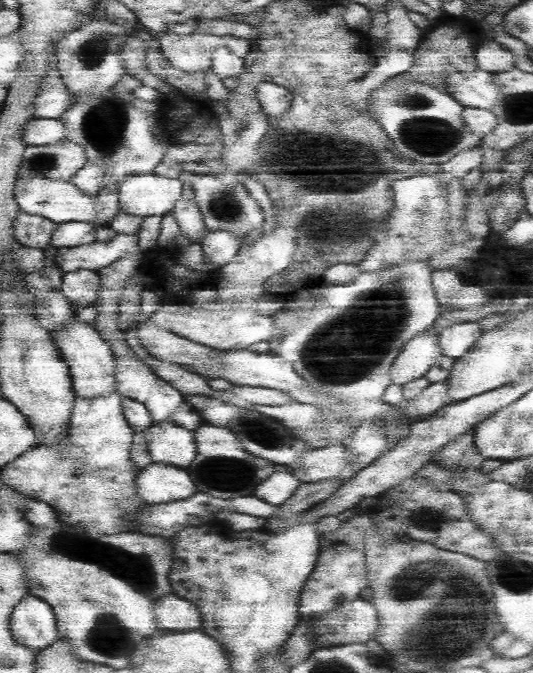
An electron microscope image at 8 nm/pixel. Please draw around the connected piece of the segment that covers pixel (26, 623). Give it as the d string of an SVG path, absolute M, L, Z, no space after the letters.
M30 594L14 606L9 631L16 642L30 648L46 648L60 641L53 608L40 597Z

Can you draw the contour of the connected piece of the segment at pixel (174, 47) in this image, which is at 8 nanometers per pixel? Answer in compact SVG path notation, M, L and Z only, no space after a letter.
M168 32L160 38L160 48L163 55L178 68L192 72L192 70L206 70L212 66L214 52L224 46L224 38L212 34L174 34Z

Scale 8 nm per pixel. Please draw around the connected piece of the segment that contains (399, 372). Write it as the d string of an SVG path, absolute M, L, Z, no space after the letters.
M418 333L401 349L392 363L389 375L394 384L402 386L417 378L422 378L430 367L434 367L440 357L440 349L436 336Z

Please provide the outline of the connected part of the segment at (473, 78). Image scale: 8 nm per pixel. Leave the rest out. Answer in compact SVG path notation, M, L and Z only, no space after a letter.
M478 68L446 76L444 88L460 104L472 106L472 108L492 108L492 102L496 100L490 74Z

